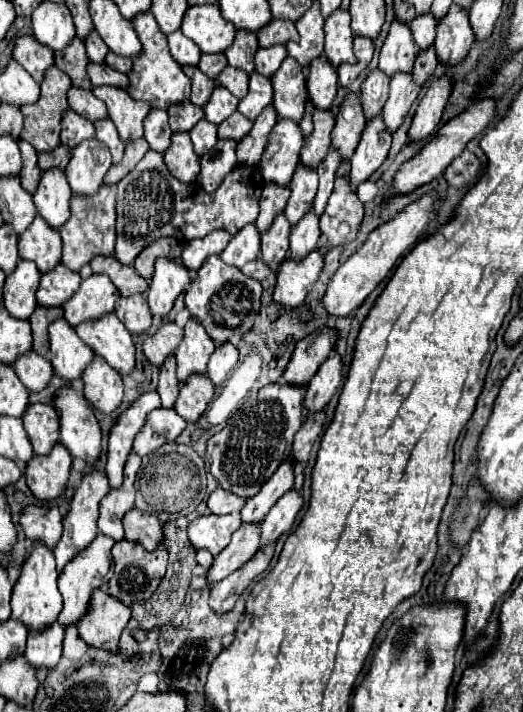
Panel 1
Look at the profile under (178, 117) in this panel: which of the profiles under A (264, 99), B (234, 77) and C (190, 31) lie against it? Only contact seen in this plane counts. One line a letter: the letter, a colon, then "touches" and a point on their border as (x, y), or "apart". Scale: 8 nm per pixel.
A: apart
B: apart
C: apart

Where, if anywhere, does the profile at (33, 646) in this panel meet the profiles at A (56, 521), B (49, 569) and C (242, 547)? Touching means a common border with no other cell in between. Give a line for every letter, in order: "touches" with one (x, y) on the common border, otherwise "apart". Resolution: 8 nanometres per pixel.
A: apart
B: touches (44, 629)
C: apart

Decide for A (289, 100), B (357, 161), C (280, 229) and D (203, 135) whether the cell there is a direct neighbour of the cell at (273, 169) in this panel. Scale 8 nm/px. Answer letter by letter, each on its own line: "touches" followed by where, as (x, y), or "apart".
A: touches (289, 119)
B: apart
C: apart
D: apart

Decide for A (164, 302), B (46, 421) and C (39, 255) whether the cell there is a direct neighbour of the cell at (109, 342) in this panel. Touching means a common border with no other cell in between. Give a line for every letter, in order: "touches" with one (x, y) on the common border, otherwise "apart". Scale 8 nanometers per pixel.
A: apart
B: apart
C: apart

